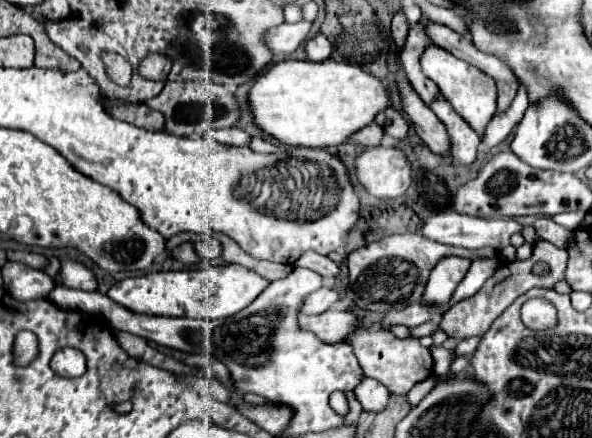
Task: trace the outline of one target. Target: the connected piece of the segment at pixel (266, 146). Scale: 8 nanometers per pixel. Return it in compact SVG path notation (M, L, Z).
M251 137L249 147L257 153L273 153L275 151L275 143L271 139L265 139L265 137Z

